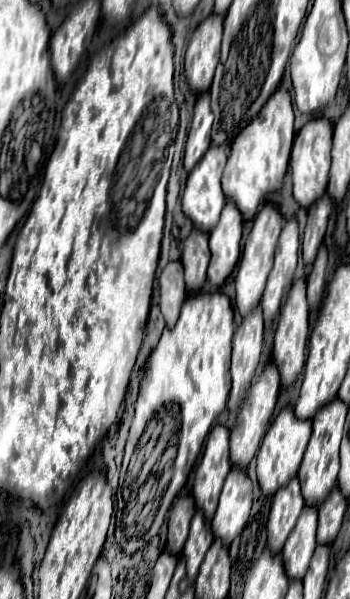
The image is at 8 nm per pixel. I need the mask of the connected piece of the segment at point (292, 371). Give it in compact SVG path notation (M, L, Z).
M299 278L293 282L291 290L287 292L287 298L283 300L277 320L277 330L275 330L275 342L273 342L273 364L281 372L283 386L291 386L305 366L307 336L309 336L309 306L305 300L305 278Z

